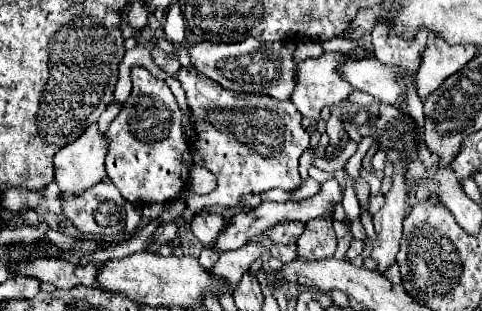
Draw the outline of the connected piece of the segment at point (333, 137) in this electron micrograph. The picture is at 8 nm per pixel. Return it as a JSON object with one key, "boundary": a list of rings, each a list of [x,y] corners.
{"boundary":[[[330,115],[330,119],[326,121],[326,133],[328,133],[328,137],[330,137],[330,143],[334,143],[334,145],[338,147],[340,137],[346,133],[346,131],[342,129],[342,121],[340,121],[340,117]]]}

